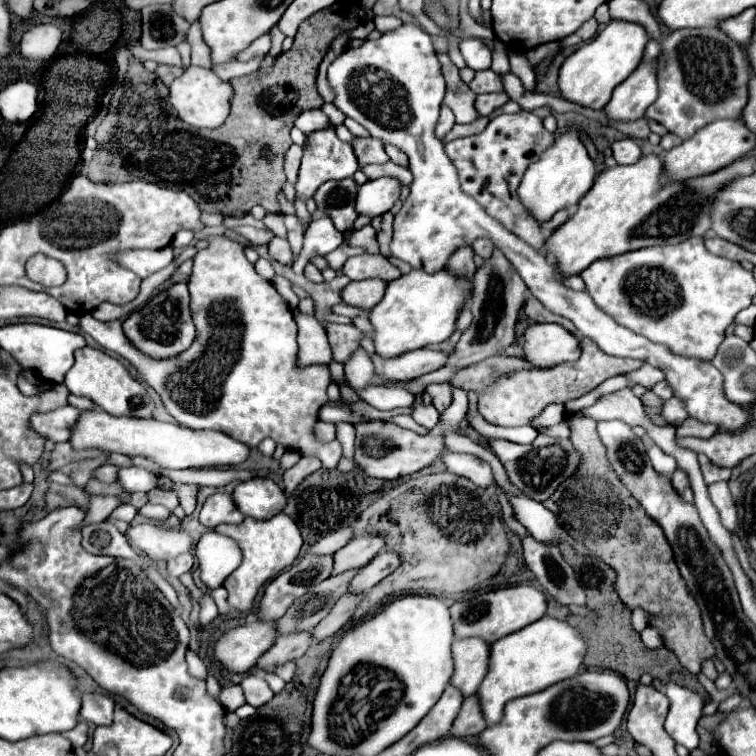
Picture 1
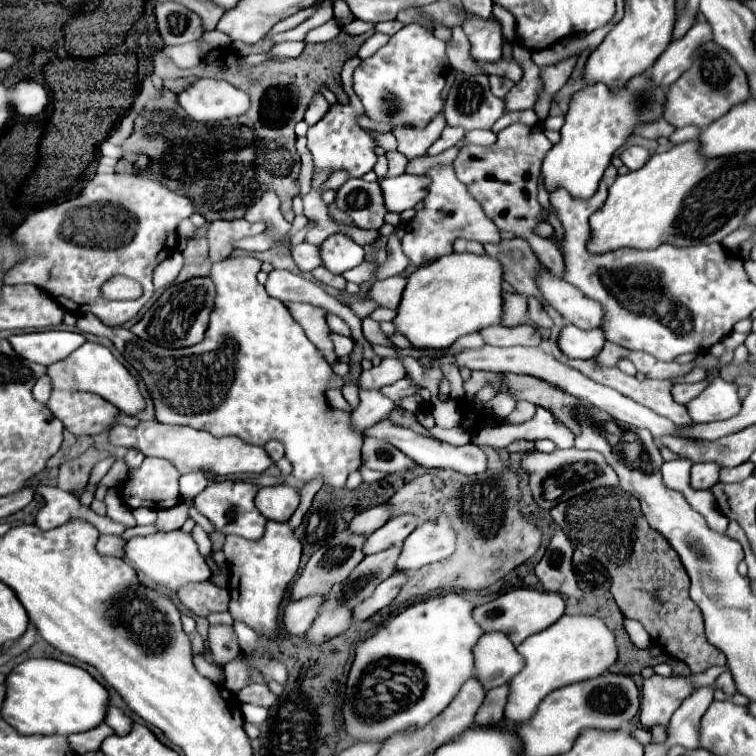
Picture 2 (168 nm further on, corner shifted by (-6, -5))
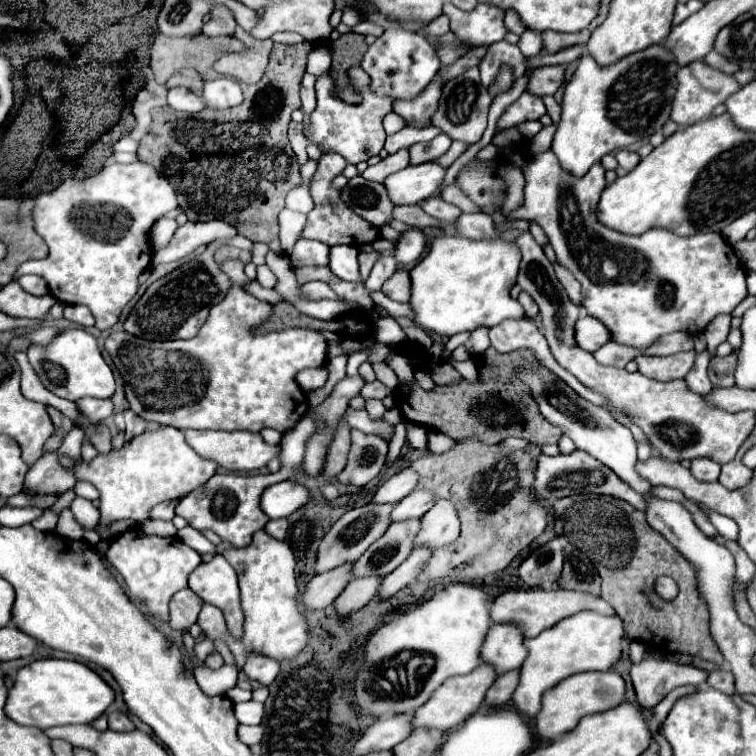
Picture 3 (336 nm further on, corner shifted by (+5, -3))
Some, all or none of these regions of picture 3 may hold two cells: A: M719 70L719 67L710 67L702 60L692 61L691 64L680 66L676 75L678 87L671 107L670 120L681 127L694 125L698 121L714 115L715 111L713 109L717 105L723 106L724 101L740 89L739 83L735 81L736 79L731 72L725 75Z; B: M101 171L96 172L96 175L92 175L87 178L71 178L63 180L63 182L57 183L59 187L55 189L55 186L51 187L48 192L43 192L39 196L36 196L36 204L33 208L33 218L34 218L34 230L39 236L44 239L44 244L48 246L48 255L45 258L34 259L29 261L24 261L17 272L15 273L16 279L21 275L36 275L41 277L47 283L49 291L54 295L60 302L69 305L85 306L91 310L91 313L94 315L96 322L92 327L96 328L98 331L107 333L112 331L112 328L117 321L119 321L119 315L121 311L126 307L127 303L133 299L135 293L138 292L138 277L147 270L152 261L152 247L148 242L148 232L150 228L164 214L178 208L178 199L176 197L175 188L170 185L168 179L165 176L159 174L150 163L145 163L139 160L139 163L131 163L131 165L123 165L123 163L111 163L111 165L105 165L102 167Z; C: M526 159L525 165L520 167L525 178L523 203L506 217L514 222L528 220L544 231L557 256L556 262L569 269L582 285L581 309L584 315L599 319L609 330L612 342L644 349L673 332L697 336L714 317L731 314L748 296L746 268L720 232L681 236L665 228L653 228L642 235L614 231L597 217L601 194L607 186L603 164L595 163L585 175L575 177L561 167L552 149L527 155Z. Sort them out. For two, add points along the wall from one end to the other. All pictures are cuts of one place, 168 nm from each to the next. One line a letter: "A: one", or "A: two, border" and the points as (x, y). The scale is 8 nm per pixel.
A: one
B: one
C: one

